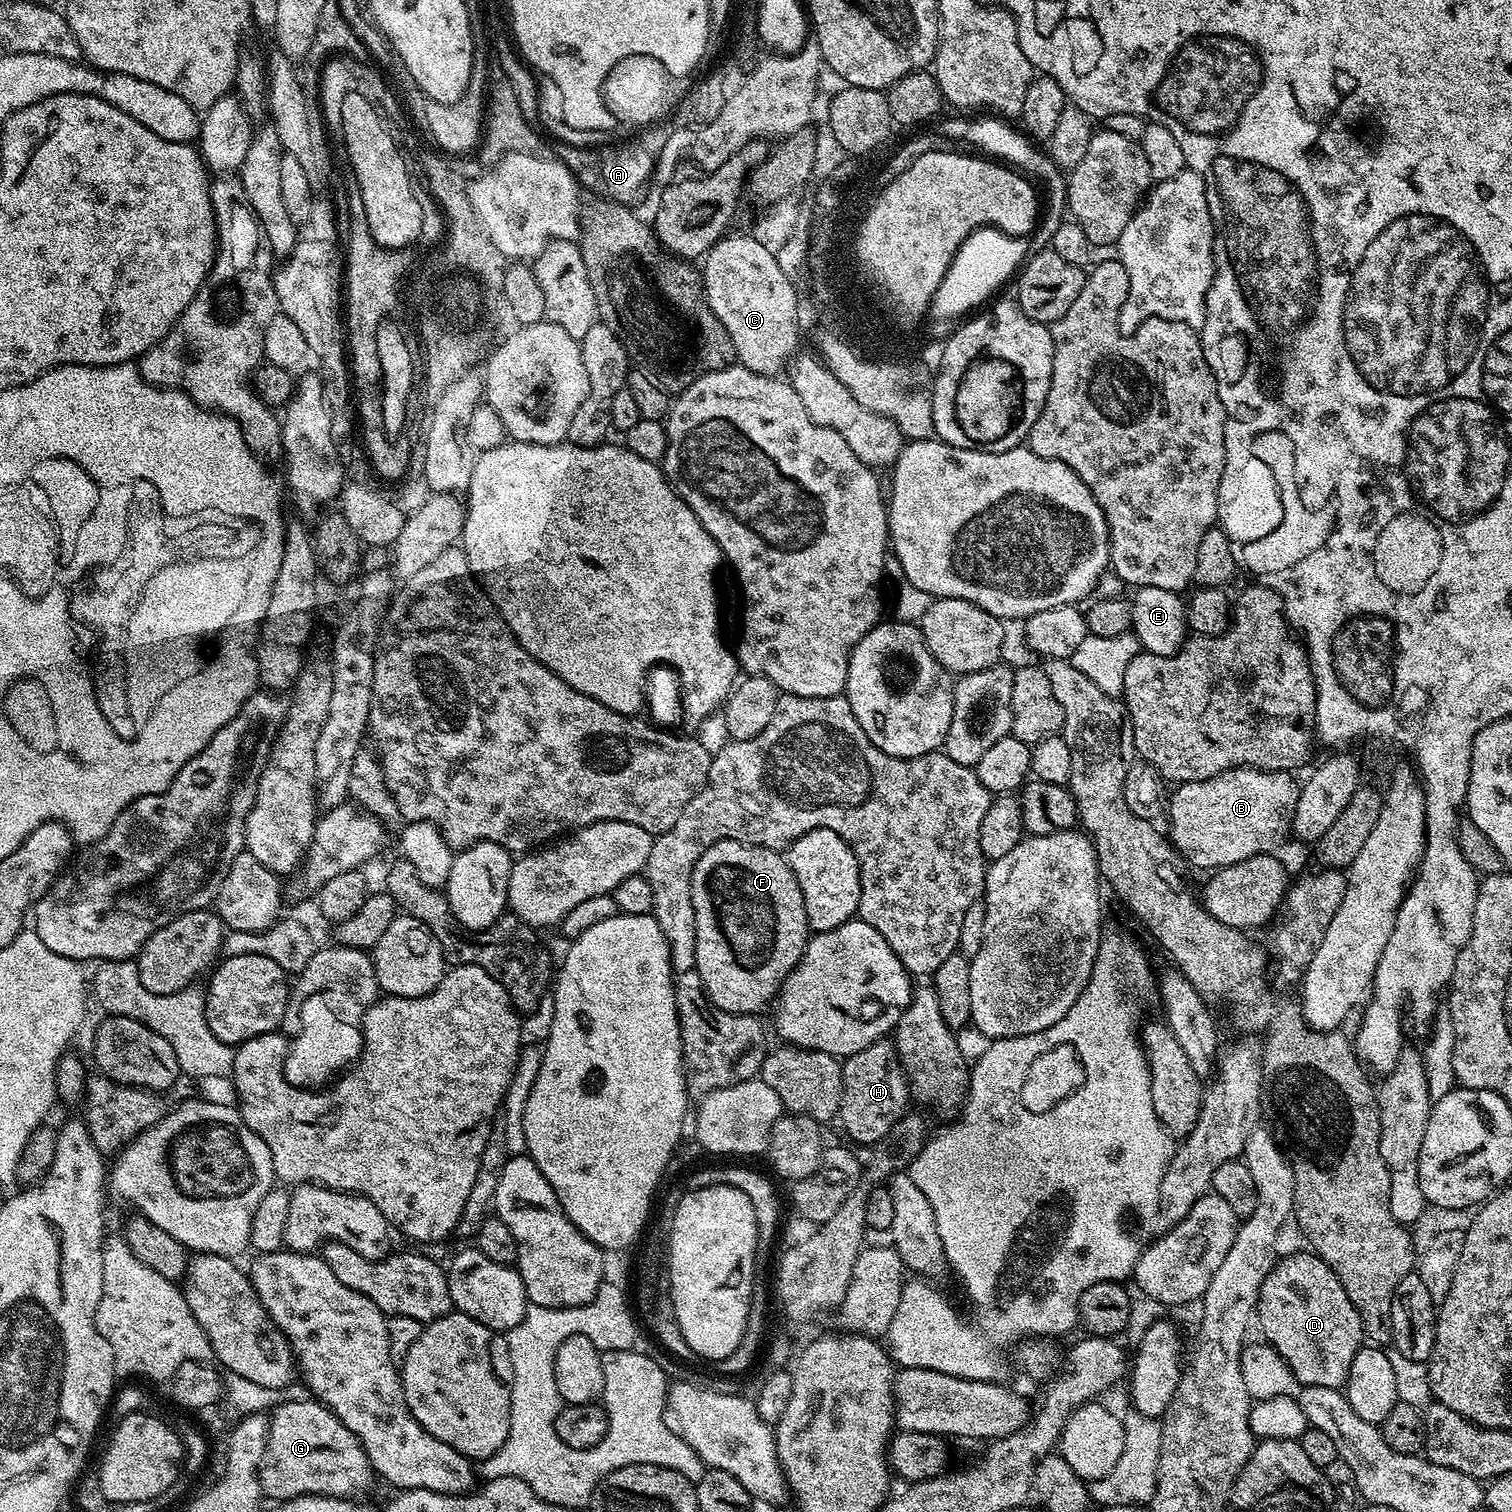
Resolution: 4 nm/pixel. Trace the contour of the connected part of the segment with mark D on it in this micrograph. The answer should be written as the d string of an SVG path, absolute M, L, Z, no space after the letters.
M1311 1251L1296 1252L1293 1256L1284 1256L1275 1261L1272 1269L1260 1287L1260 1300L1256 1303L1258 1328L1264 1331L1263 1339L1271 1344L1272 1349L1288 1364L1294 1378L1304 1386L1326 1386L1343 1389L1348 1383L1350 1362L1365 1343L1364 1327L1354 1302L1346 1298L1342 1282L1330 1270L1328 1263Z

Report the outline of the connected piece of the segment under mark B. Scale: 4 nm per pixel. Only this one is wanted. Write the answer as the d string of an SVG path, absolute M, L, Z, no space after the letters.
M1231 768L1228 772L1218 774L1214 778L1206 778L1205 780L1195 780L1194 782L1186 782L1177 787L1177 792L1171 793L1170 799L1166 804L1166 821L1168 820L1167 835L1170 837L1176 851L1184 857L1185 861L1193 869L1208 868L1207 870L1215 870L1225 868L1234 862L1242 862L1246 858L1254 858L1261 854L1268 854L1283 844L1286 837L1292 830L1292 819L1294 818L1294 806L1298 806L1298 794L1300 793L1300 784L1295 780L1292 772L1263 772L1261 768Z

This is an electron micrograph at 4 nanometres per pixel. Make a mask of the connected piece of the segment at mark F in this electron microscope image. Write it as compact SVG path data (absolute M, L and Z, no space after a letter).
M719 840L710 846L698 858L692 871L692 901L694 902L694 926L696 927L696 967L695 971L702 978L708 996L727 1012L735 1012L738 1016L760 1014L764 1007L771 1005L780 995L780 987L790 973L796 969L796 963L802 958L804 947L810 939L810 929L806 918L806 906L802 898L802 890L798 886L798 878L794 878L794 870L790 870L787 859L775 848L760 848L756 844L743 844L737 840Z

